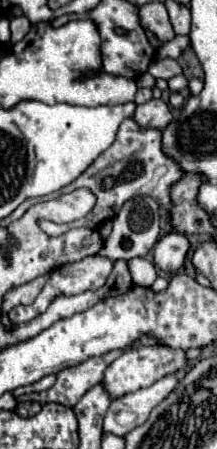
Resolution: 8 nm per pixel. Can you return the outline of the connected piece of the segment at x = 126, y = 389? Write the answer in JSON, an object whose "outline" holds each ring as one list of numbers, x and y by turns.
{"outline":[[159,345,159,347,139,347,139,349,127,349,119,359,115,359,103,373,103,387,109,393,109,397,123,397,127,393,133,393,137,389,149,387,153,385,157,379,161,379,163,375,175,373,177,369,181,369,187,363,185,359,185,351,181,349,171,349,167,345]]}

